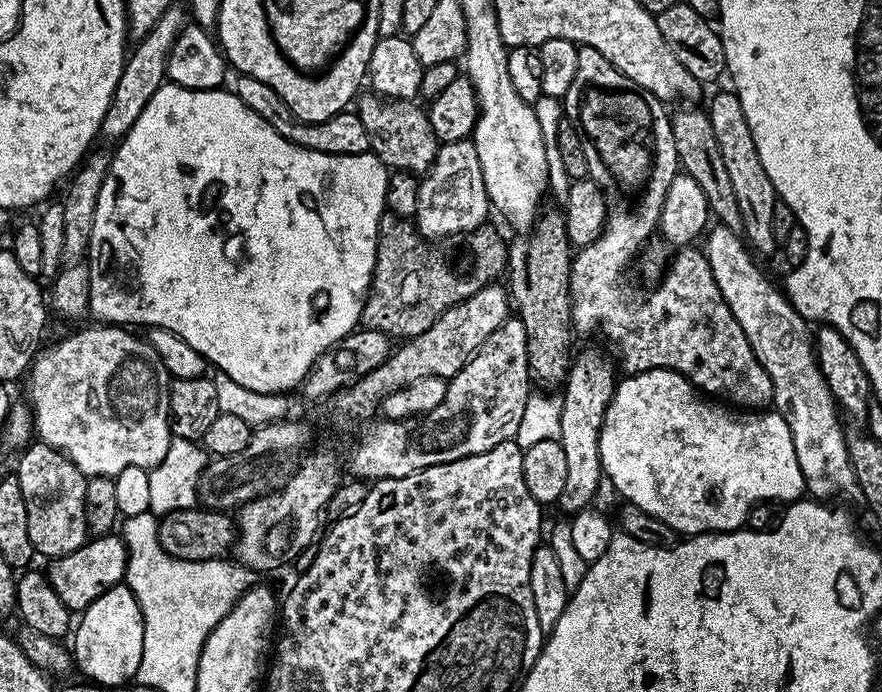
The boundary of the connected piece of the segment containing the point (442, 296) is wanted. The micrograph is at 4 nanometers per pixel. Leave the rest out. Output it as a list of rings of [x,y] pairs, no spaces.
[[[385,211],[380,218],[380,229],[376,239],[376,261],[372,271],[372,287],[364,300],[364,309],[360,315],[360,324],[365,329],[382,331],[391,338],[411,338],[430,330],[430,326],[447,308],[478,294],[487,284],[497,283],[505,275],[508,263],[506,240],[503,240],[491,226],[476,228],[473,232],[463,233],[460,240],[447,256],[440,246],[416,248],[422,243],[422,237],[413,221]]]

